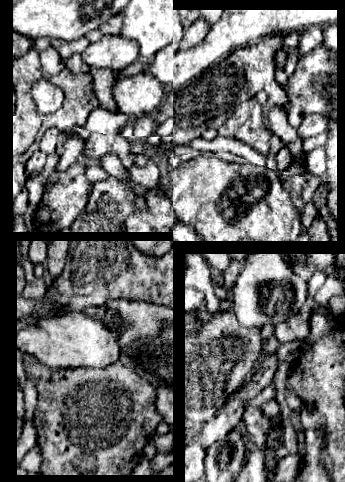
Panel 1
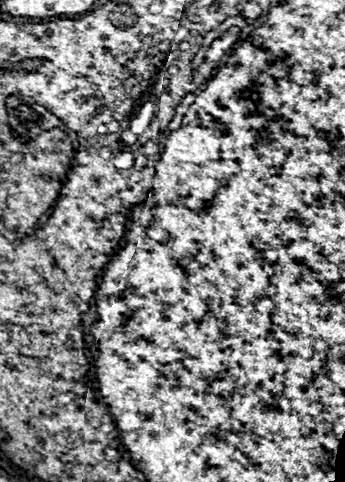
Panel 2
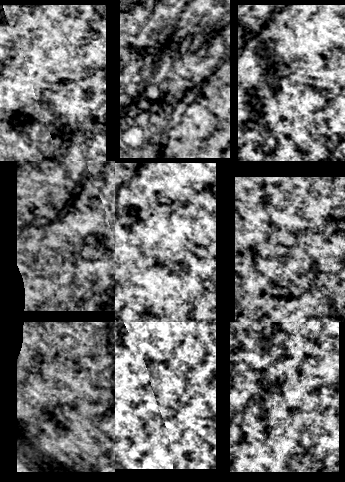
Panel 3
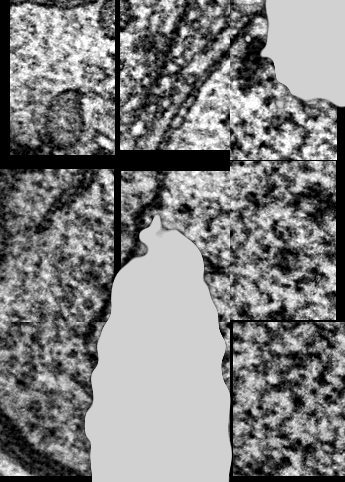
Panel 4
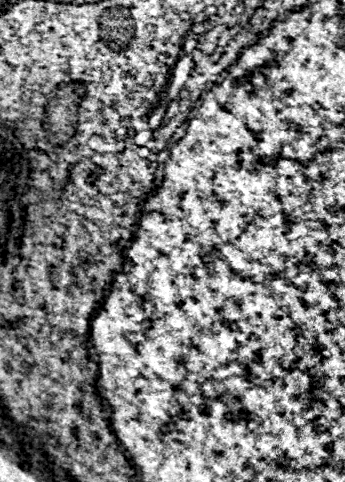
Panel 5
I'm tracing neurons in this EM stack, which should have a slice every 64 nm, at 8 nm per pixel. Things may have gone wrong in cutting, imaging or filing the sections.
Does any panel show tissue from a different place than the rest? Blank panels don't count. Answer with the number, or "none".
1

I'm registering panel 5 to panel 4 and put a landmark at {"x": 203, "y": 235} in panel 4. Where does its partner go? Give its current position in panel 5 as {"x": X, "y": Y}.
{"x": 199, "y": 226}

